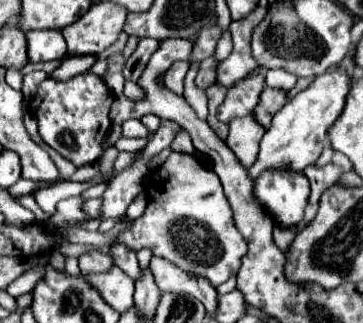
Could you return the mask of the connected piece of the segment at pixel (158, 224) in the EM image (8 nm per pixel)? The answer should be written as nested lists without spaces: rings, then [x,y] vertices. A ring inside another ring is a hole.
[[[171,152],[161,166],[161,180],[153,180],[147,194],[149,204],[145,214],[117,236],[119,242],[127,244],[131,250],[151,248],[155,256],[171,260],[185,272],[205,276],[213,286],[237,276],[241,258],[247,252],[247,242],[235,226],[233,210],[213,170],[205,168],[191,154]]]

